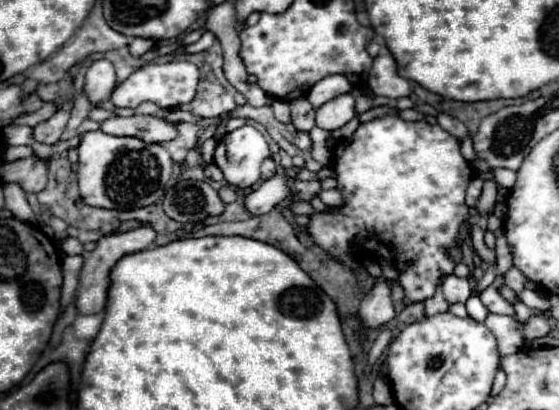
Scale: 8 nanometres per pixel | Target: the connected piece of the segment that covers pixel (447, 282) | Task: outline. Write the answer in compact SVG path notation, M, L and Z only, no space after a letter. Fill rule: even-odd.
M446 275L442 279L442 291L448 303L466 303L466 299L472 295L468 279L460 279L456 275Z

